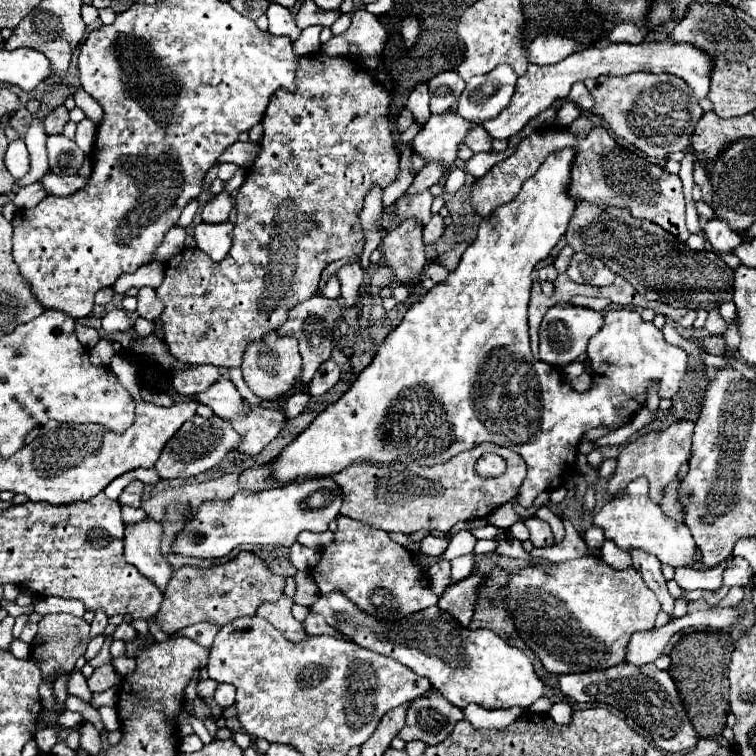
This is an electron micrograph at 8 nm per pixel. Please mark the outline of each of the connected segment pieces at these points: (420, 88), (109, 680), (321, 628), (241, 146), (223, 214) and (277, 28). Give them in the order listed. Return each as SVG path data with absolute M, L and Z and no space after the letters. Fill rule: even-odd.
M419 83L415 85L415 89L409 93L407 99L407 109L413 113L413 117L419 123L425 123L429 119L429 91L427 91L427 83Z
M103 665L103 667L95 669L95 673L87 679L87 683L93 693L101 693L101 691L107 691L109 687L113 687L115 679L117 679L115 669L111 665Z
M309 613L307 619L303 621L303 625L305 625L305 629L307 629L309 635L331 635L331 637L337 637L337 629L333 629L331 625L327 625L325 619L319 617L319 615Z
M237 141L233 145L229 145L229 149L225 149L219 157L219 163L235 163L239 167L247 167L253 163L255 155L261 151L261 145L251 143L251 141Z
M227 191L215 195L205 207L203 207L203 221L205 223L225 223L229 221L229 213L233 209L233 199Z
M269 3L267 17L269 17L269 33L293 37L293 41L301 35L301 29L295 23L295 15L287 7L277 5L277 3Z

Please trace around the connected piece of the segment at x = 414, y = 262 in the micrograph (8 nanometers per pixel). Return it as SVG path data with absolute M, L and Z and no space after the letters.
M403 221L393 231L385 233L381 241L381 253L399 283L417 283L427 265L421 225L413 221Z

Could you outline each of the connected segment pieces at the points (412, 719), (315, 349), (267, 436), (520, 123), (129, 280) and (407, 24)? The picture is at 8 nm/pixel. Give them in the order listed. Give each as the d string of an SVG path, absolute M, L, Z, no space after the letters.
M435 689L429 691L427 697L415 699L405 717L405 727L399 731L403 741L421 739L427 745L435 745L449 737L455 723L463 719L463 709L449 705L441 693Z
M315 293L307 301L293 307L289 311L287 323L277 329L281 335L293 335L299 341L299 351L301 351L301 357L303 357L303 375L301 375L303 383L309 383L311 377L317 373L319 365L331 357L333 331L335 331L335 325L339 323L341 311L343 311L343 305L341 305L339 299L327 299L321 293Z
M251 405L251 415L237 417L231 421L231 425L243 437L243 443L237 451L257 455L269 441L279 435L281 427L285 425L285 417L281 411Z
M643 41L639 45L631 43L611 43L607 47L591 47L587 51L577 51L569 57L565 57L561 63L555 65L531 65L527 75L519 77L517 89L513 93L511 103L499 113L499 117L485 121L485 131L495 139L507 139L521 131L533 117L543 113L551 107L551 103L557 97L567 97L573 83L585 81L589 77L601 77L601 75L625 75L635 71L651 71L651 73L673 73L687 81L687 85L693 89L693 95L697 101L707 97L709 91L709 73L711 73L711 59L703 51L695 49L693 45L675 45L665 41Z
M151 261L151 265L143 265L141 269L137 269L137 273L131 273L131 275L121 275L119 281L113 285L113 289L117 293L125 293L127 289L131 287L153 287L157 289L163 281L163 275L165 275L165 263L161 261Z
M405 17L401 23L401 43L407 49L411 49L417 42L421 33L421 25L415 17Z

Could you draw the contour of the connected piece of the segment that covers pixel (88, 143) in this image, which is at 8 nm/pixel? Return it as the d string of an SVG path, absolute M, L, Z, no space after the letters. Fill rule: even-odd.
M85 117L85 119L77 125L75 143L85 143L85 147L81 145L81 149L83 149L85 155L89 157L89 155L91 155L91 149L93 149L93 141L95 141L95 123Z

